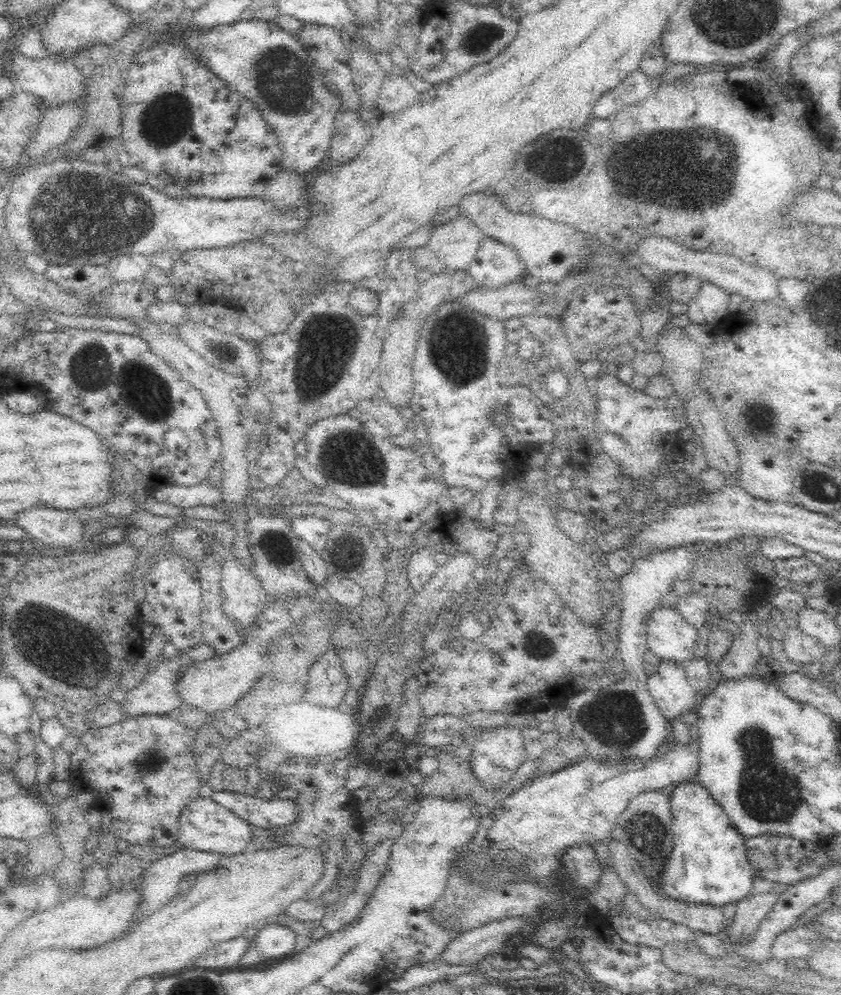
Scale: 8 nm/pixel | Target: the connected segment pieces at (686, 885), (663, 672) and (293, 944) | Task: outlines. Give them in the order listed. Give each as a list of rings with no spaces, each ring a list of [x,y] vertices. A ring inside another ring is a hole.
[[[696,780],[676,785],[669,789],[669,793],[673,816],[671,830],[673,846],[662,864],[662,869],[653,875],[656,891],[668,899],[718,907],[734,904],[750,895],[753,892],[752,883],[755,874],[747,857],[745,837],[738,832],[738,829],[732,827],[722,807]]]
[[[662,659],[656,669],[649,670],[647,687],[660,712],[673,724],[695,710],[701,694],[687,679],[682,663]]]
[[[266,922],[249,933],[250,948],[246,950],[239,968],[254,967],[266,960],[285,957],[300,948],[302,934],[295,934],[292,929],[282,924]]]

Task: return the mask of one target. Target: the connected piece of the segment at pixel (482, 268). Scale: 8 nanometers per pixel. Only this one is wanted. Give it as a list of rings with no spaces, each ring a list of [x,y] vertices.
[[[484,237],[466,271],[474,279],[476,287],[497,289],[514,282],[530,282],[526,264],[509,246]]]

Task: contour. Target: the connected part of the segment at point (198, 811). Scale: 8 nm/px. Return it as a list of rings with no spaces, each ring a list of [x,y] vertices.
[[[199,796],[191,800],[182,810],[179,818],[179,836],[176,843],[181,847],[197,851],[214,852],[226,856],[242,853],[254,848],[254,826],[234,812],[218,805],[210,799]]]

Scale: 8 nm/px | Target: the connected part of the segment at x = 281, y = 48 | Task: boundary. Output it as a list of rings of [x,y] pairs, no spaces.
[[[260,10],[243,17],[240,22],[213,29],[206,34],[194,32],[186,40],[190,51],[223,80],[230,90],[240,93],[255,104],[255,109],[277,134],[284,169],[305,177],[321,169],[327,163],[334,122],[342,104],[339,96],[325,82],[323,72],[314,59],[308,55],[308,49],[298,41],[296,34],[280,28],[270,19],[269,14]]]

